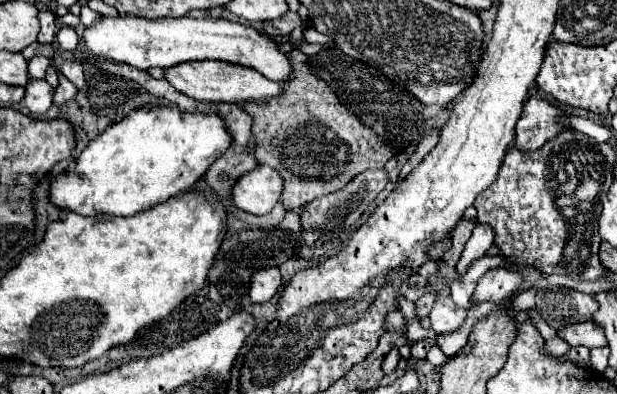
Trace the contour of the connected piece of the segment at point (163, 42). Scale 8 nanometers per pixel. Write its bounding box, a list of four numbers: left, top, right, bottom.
[84,17,292,81]

